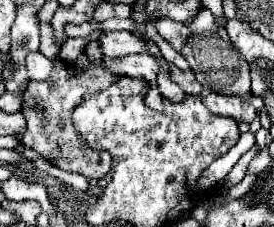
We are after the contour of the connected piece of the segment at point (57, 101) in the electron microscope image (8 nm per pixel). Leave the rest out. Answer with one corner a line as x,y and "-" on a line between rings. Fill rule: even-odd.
40,21
39,52
53,60
54,69
46,81
32,81
28,91
25,91
26,103
22,111
27,121
26,131
24,131
24,145
28,149
38,151
44,159
54,161
54,165
58,165
64,171
80,173
80,175
84,175
88,179
101,179
110,170
112,158
106,151
96,153
96,151
86,151
84,147
80,147
78,137
76,137
74,127
72,127
72,109
78,105
82,95
103,91
120,76
112,75
104,69
104,65
100,61
102,53
98,49
98,43
94,43
94,41
86,47
86,55
92,61
90,69
82,69
81,71
66,62
63,64
59,56
59,50
60,43
56,40
50,24
-
65,66
68,66
69,74
65,73
67,71
-
70,73
76,73
76,75
71,75
-
33,98
40,99
38,107
34,106

